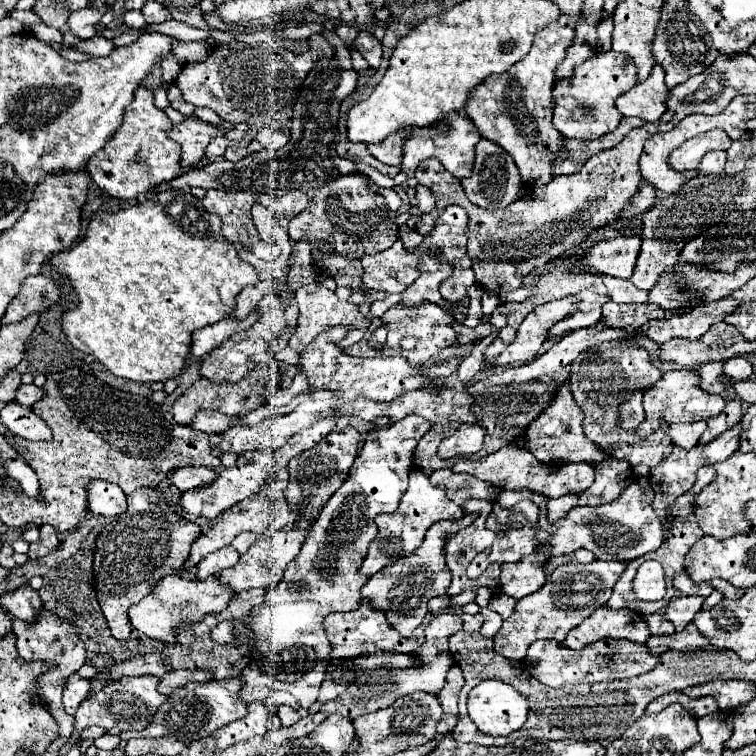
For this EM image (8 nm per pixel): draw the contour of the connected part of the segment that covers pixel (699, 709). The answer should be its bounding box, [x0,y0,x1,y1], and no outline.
[676,692,719,718]

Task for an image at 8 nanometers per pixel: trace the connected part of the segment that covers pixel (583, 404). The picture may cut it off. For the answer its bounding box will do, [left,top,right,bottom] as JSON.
[570,340,670,468]

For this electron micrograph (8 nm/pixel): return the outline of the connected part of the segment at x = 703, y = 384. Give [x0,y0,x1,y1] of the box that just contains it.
[694,362,730,394]

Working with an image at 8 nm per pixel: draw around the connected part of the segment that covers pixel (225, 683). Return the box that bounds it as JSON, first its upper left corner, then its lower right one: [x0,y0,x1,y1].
[120,678,248,742]

